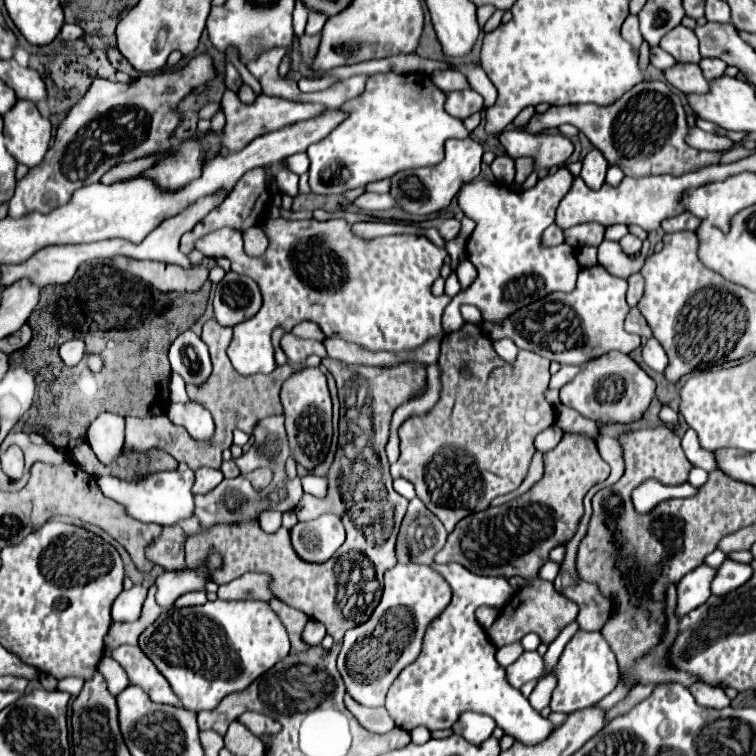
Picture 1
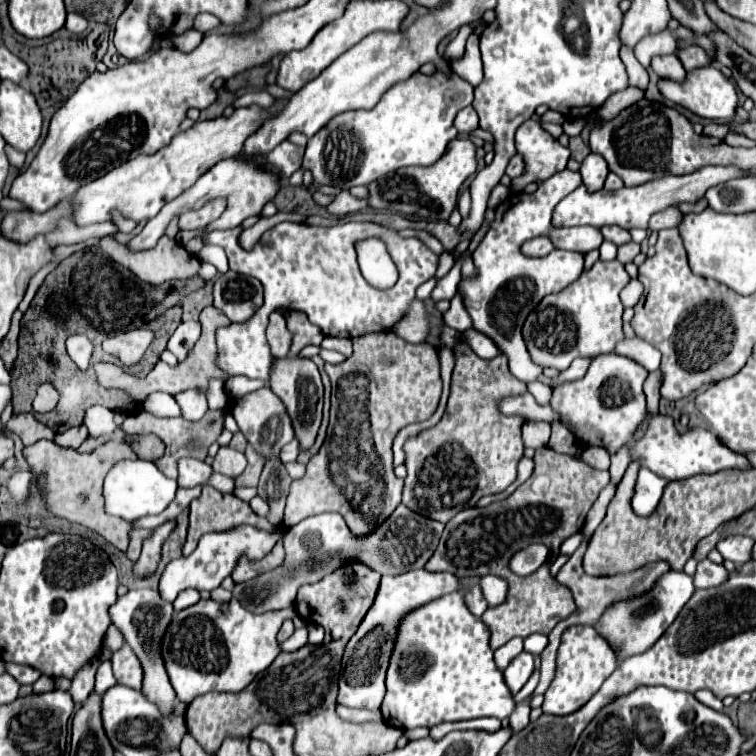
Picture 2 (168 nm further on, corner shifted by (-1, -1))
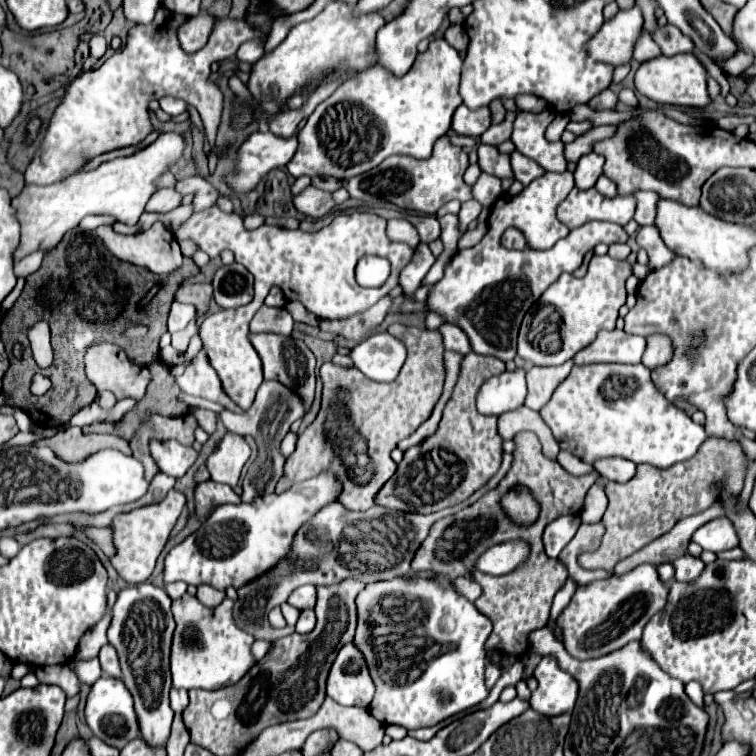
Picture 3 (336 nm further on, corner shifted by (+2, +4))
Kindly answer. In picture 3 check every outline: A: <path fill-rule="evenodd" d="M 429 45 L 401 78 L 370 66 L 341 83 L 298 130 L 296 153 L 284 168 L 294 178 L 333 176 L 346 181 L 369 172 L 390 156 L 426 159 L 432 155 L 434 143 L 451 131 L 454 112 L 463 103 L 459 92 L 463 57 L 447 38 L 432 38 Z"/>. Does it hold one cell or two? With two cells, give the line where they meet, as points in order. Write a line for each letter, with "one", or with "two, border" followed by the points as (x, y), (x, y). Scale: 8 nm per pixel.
A: one

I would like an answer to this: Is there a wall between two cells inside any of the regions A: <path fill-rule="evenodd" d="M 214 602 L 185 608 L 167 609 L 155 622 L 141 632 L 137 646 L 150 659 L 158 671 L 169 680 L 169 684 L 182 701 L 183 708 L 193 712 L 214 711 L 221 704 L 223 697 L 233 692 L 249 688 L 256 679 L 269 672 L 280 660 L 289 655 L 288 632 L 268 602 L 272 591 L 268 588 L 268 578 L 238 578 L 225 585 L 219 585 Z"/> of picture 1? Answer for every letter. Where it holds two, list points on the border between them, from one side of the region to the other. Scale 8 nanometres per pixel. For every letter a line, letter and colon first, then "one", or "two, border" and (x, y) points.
A: two, border (218, 599), (259, 599), (267, 603)

